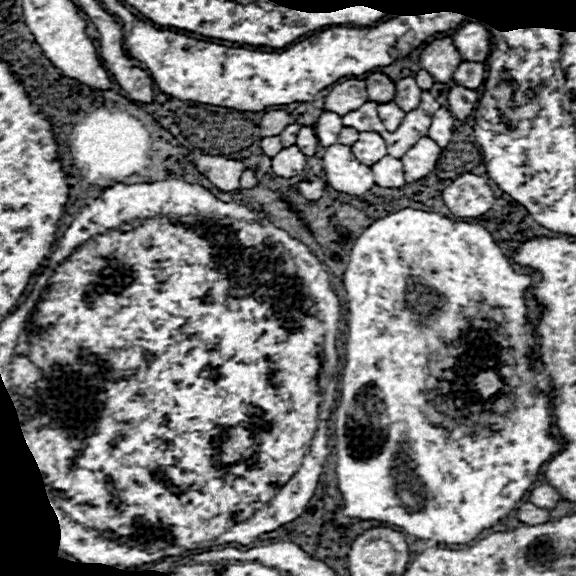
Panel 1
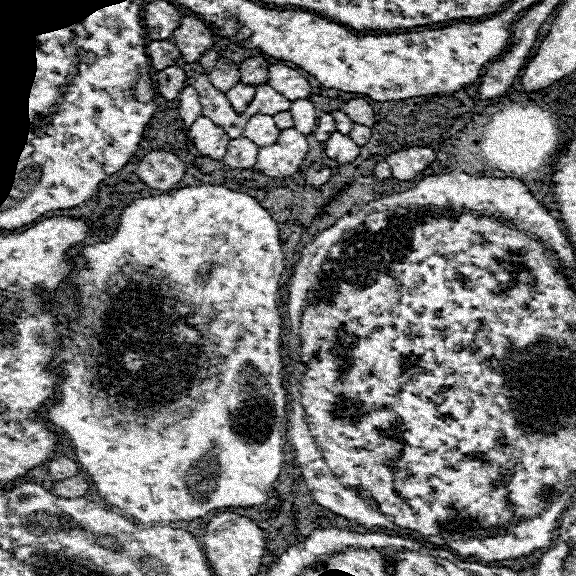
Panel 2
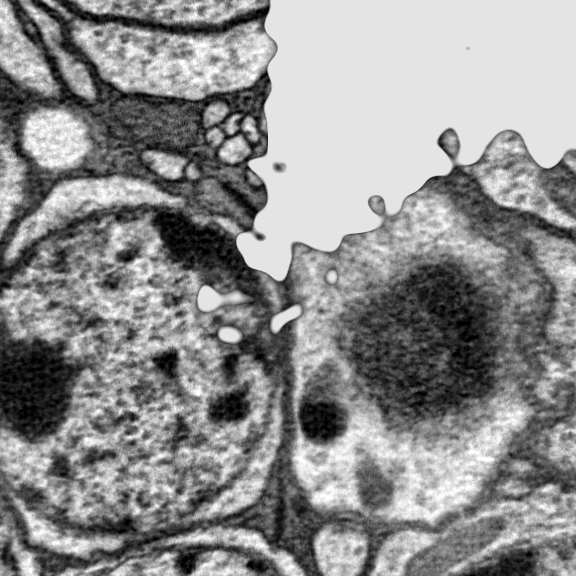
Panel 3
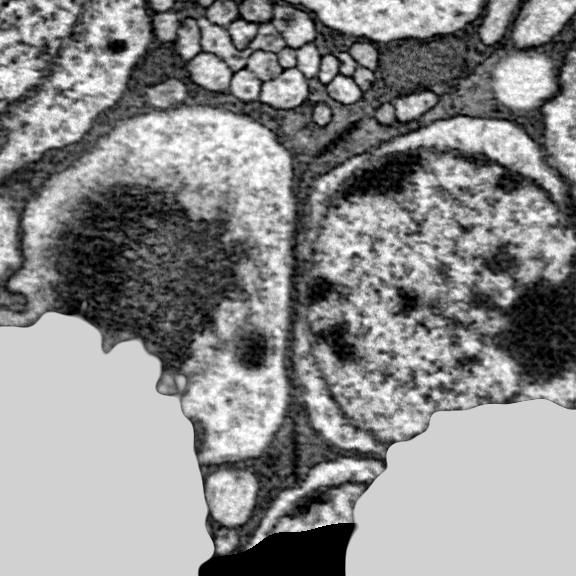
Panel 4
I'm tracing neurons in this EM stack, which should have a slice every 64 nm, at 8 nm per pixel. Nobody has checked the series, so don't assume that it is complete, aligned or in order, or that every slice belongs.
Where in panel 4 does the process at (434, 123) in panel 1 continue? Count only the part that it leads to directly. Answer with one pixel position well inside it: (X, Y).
(187, 45)

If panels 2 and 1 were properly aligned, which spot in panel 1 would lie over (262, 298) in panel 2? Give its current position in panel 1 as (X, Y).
(360, 316)

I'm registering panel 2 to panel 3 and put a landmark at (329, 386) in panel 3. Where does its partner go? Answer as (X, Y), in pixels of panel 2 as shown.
(246, 386)

